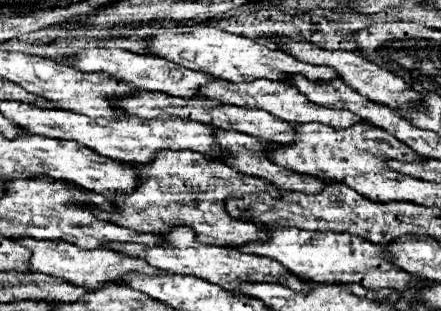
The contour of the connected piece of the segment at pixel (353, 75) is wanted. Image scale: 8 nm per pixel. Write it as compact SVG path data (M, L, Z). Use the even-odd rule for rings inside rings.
M286 39L286 41L278 41L276 43L278 49L286 51L286 53L292 53L296 59L300 61L306 61L306 63L312 63L312 65L324 65L324 67L332 67L340 79L352 87L354 91L358 91L360 95L376 101L376 103L382 103L382 105L388 105L388 107L414 107L418 101L420 101L420 93L414 91L408 83L404 83L404 79L400 79L398 75L392 75L390 71L370 63L368 59L360 57L356 51L328 51L328 49L322 49L314 43L308 43L308 41L294 41L294 39Z

